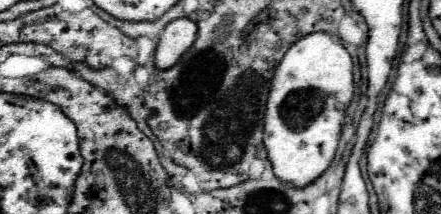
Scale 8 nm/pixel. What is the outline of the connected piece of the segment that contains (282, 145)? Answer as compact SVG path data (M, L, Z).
M327 32L307 34L287 50L271 80L263 130L273 174L281 182L297 188L309 186L329 168L353 90L353 60L335 36Z

